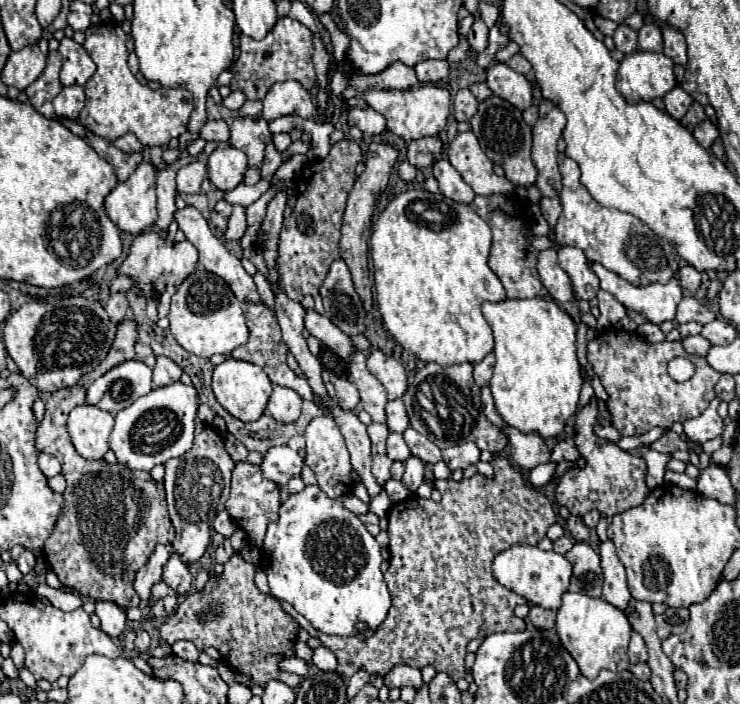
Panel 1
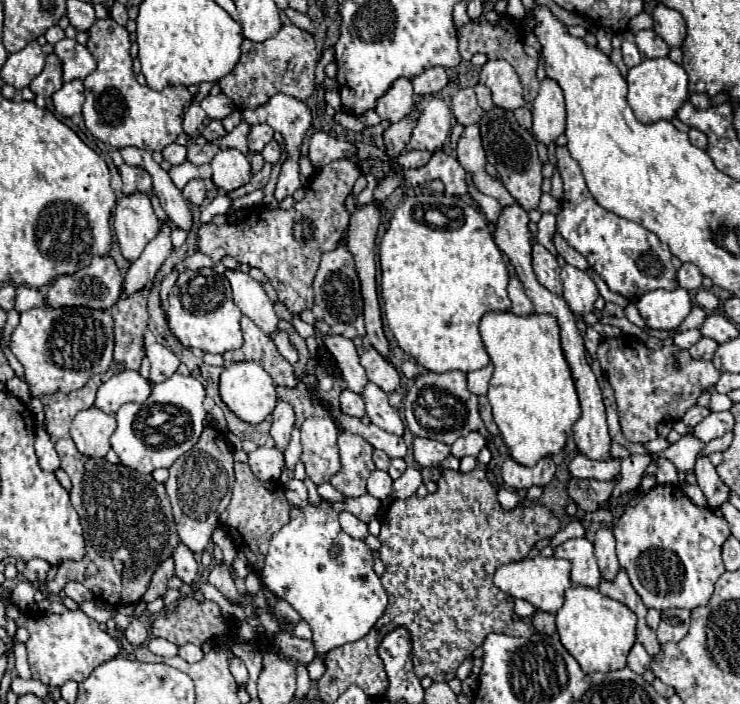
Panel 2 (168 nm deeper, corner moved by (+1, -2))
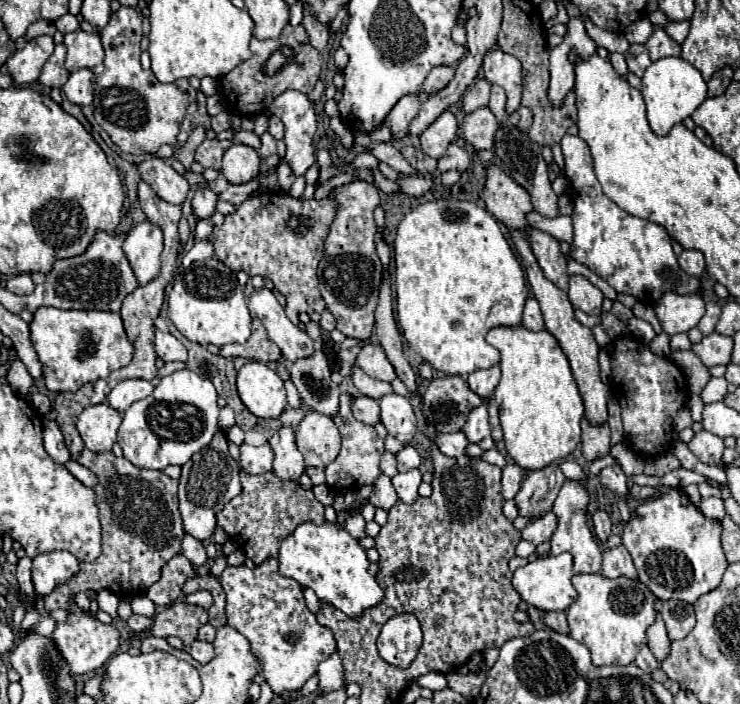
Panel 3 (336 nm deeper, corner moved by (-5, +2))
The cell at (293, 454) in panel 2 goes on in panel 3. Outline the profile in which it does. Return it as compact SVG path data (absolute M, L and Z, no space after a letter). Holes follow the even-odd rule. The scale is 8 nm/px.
M291 380L284 382L284 386L287 392L288 405L293 409L297 409L301 405L301 399L296 387Z

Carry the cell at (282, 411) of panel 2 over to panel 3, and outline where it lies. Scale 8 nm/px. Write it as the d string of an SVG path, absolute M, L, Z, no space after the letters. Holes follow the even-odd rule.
M285 425L271 439L269 445L273 449L273 475L283 481L297 481L305 471L305 461L295 443L295 431Z

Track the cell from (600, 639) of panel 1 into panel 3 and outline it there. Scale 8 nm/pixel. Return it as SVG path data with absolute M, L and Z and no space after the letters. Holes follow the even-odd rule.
M599 573L575 575L573 585L575 585L579 597L567 609L567 619L569 619L569 629L571 629L569 635L591 651L591 659L595 665L629 665L629 663L633 663L637 653L641 651L641 647L647 643L647 637L645 637L647 627L655 621L655 595L639 579L629 579L629 577L609 579Z

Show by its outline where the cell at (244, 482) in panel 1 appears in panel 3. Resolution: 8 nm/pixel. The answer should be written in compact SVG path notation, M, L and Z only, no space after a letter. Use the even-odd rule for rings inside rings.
M241 471L241 485L243 491L217 515L217 527L221 527L231 537L235 547L243 551L255 565L263 563L263 559L271 555L277 557L281 541L289 537L297 525L307 521L315 525L325 523L323 505L315 499L311 489L301 489L293 481L275 479L271 471L261 475L249 475Z

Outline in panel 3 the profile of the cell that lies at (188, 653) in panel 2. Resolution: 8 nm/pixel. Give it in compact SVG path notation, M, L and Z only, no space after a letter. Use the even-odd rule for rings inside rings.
M195 641L191 647L189 647L189 653L193 655L193 659L197 659L199 663L209 663L215 653L213 653L213 645L211 643L205 643L205 641Z

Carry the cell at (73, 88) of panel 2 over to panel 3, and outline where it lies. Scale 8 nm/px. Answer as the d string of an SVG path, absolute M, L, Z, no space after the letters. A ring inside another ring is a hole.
M79 69L69 75L69 81L63 87L63 93L67 99L75 105L89 105L93 101L93 89L95 89L95 75L91 69Z

